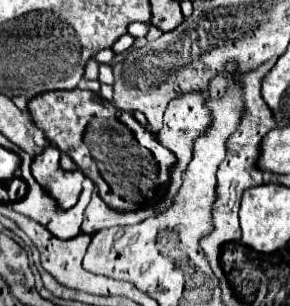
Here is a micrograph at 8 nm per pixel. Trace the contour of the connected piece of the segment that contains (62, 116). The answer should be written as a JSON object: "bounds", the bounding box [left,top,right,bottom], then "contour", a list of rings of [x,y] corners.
{"bounds":[27,89,119,181],"contour":[[[87,89],[41,93],[41,95],[33,97],[33,99],[29,99],[27,109],[29,109],[35,125],[45,133],[45,137],[47,137],[49,143],[53,143],[63,153],[67,153],[77,163],[77,167],[83,171],[83,175],[87,175],[91,181],[101,181],[101,169],[97,169],[97,161],[91,157],[87,145],[83,143],[85,125],[93,117],[103,117],[103,119],[117,117],[119,111],[107,109],[107,105],[101,99],[101,95],[99,93],[93,93],[93,91],[87,91]]]}

